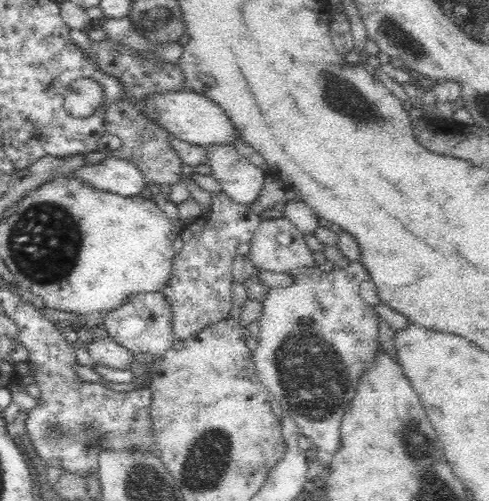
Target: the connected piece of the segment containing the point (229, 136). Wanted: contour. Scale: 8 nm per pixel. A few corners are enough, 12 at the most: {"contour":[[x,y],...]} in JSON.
{"contour":[[194,91],[144,96],[140,111],[202,147],[240,138],[226,113]]}

